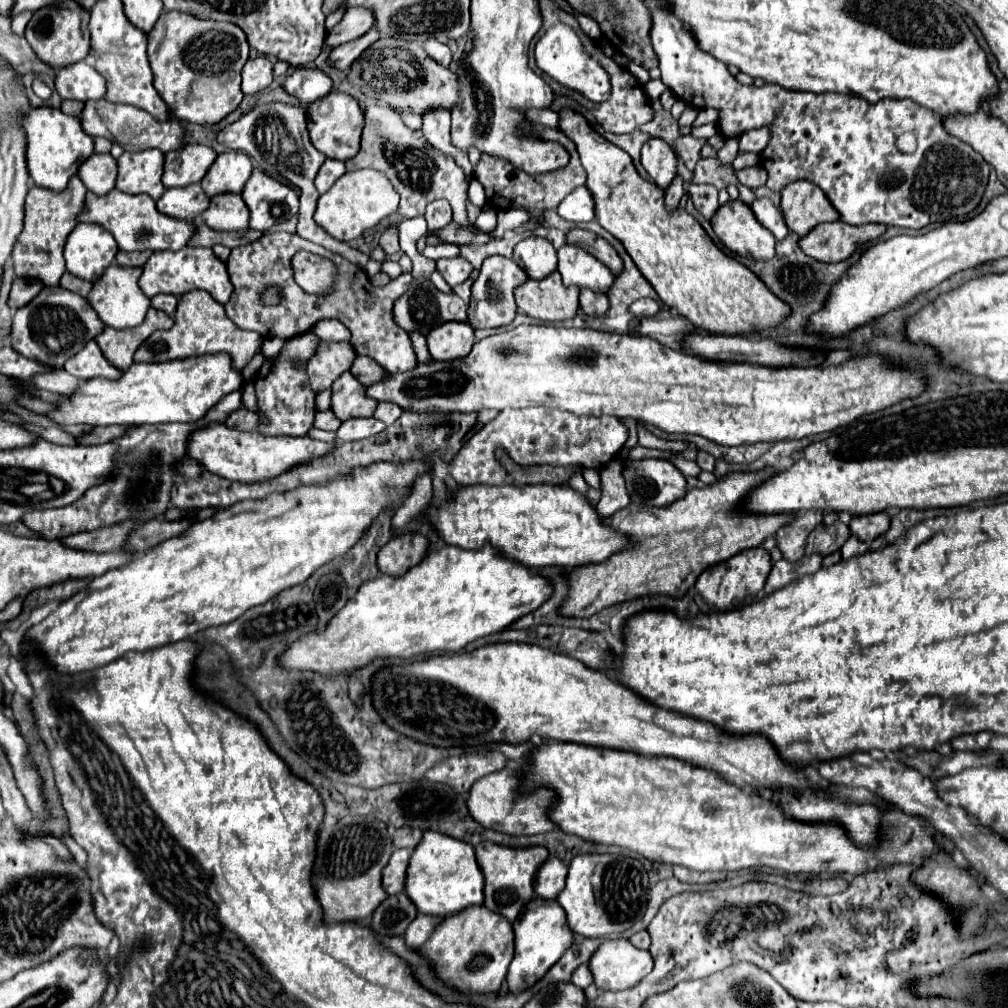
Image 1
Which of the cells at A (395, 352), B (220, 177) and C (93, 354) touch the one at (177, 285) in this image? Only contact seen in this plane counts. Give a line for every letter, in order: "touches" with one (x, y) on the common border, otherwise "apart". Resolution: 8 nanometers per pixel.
A: touches (229, 281)
B: apart
C: apart

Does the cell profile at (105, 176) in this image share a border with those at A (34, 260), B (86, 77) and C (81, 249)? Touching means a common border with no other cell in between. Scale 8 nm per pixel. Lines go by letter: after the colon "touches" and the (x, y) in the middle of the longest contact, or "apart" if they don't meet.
A: touches (82, 182)
B: apart
C: apart

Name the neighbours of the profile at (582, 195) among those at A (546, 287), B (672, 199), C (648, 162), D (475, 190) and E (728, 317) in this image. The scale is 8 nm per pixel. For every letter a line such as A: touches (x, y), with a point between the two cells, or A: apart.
A: apart
B: apart
C: apart
D: apart
E: touches (592, 198)

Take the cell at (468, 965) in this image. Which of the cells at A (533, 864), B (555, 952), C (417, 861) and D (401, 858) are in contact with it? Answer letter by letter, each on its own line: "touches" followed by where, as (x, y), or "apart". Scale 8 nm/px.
A: touches (496, 913)
B: touches (514, 949)
C: touches (462, 909)
D: apart

